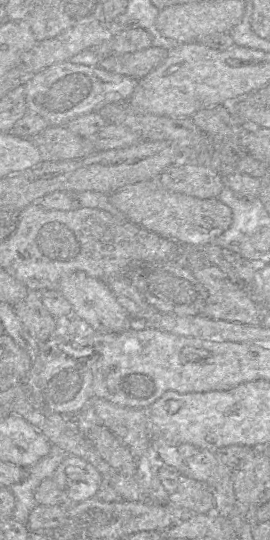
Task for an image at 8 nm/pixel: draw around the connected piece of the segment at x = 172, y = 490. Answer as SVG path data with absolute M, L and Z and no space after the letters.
M167 466L157 469L157 478L168 495L168 502L195 514L214 512L214 497L204 482L184 476Z

